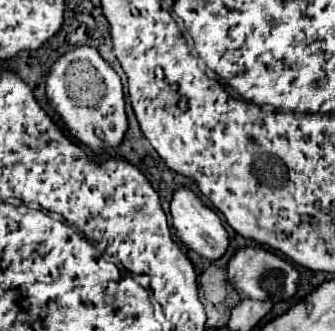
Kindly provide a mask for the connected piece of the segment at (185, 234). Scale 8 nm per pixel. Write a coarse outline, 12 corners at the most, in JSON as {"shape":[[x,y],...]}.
{"shape":[[186,185],[170,203],[178,239],[206,259],[226,253],[220,217]]}

